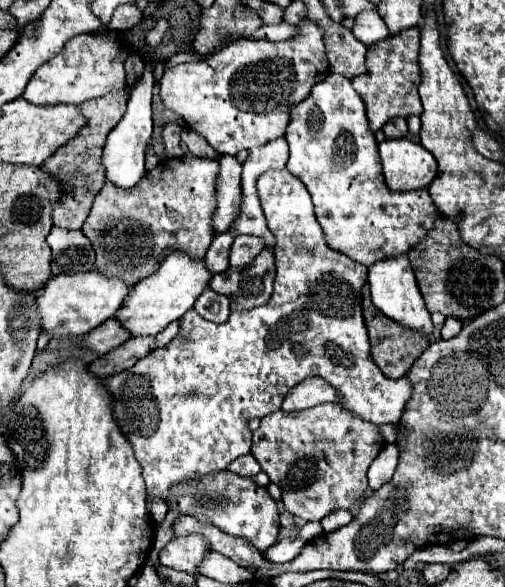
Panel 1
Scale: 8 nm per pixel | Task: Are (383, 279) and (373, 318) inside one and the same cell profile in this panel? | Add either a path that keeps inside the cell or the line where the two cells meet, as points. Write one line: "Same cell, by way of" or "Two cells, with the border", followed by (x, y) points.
Two cells, with the border (367, 285), (371, 288), (371, 299), (374, 306), (382, 314), (389, 316), (392, 320), (399, 322), (406, 328), (411, 328), (425, 335)

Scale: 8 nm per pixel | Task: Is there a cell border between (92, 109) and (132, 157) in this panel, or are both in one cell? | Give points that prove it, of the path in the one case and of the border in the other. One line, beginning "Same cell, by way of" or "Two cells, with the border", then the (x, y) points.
Two cells, with the border (106, 180), (102, 156), (104, 155), (108, 134), (124, 117), (127, 103), (130, 99), (130, 92), (138, 83), (138, 80), (142, 78), (146, 61)

